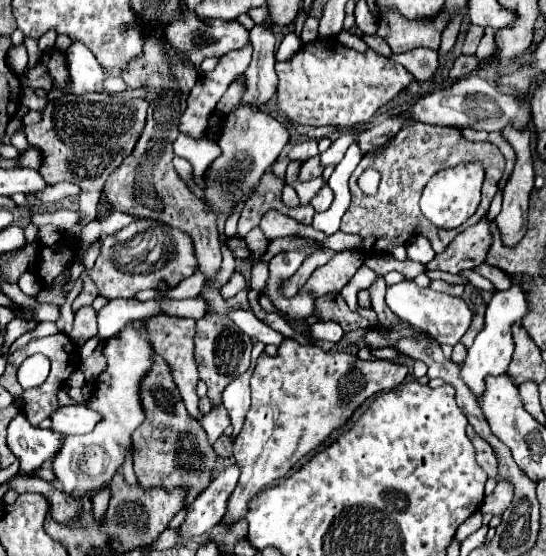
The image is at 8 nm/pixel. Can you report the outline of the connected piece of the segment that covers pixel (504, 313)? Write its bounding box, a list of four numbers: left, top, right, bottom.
[462,284,530,396]

